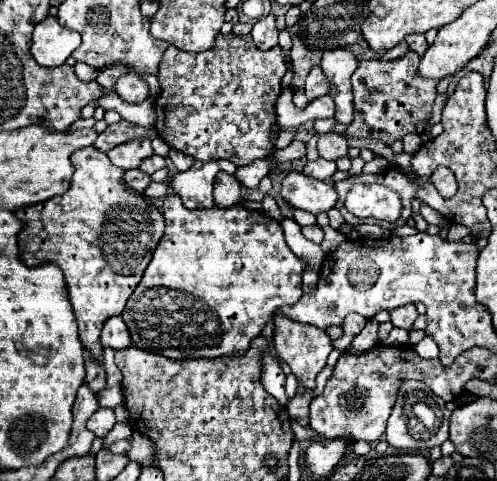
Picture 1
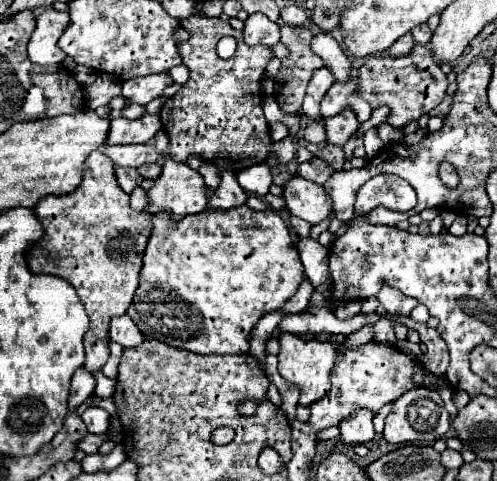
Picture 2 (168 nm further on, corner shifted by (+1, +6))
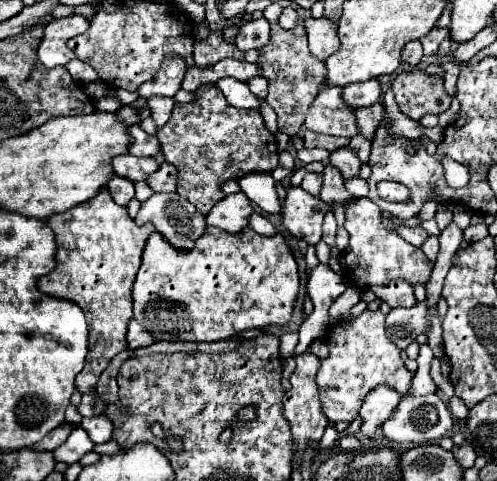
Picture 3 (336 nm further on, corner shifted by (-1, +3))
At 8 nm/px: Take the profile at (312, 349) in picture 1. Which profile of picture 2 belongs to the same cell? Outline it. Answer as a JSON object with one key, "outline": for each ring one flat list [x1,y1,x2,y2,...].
{"outline":[[282,333,278,337,280,353,278,353,278,371,280,375,300,389,300,405,312,405,314,401,322,399,330,389,330,369,336,361,336,345,330,341,318,339,302,339,300,335]]}

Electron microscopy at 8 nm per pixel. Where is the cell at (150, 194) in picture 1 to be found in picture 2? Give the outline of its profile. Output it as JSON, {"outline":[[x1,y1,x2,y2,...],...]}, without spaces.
{"outline":[[92,151,88,159,84,161,84,175,82,183,66,195,48,195,38,201,34,207,36,217,42,221,44,235,40,241,36,241,28,253,26,253,26,263,32,273,48,273,56,277,64,277,70,281,84,303,84,309,90,317,90,327,84,335,84,349,86,349,86,361,84,367,90,371,100,371,102,365,108,361,110,351,108,351,108,323,116,315,124,315,128,305,132,303,132,295,138,287,138,273,142,269,142,255,148,245,150,233,152,233,152,213,144,211,148,207,148,193,142,187,136,187,134,193,130,193,130,205,128,205,128,195,120,189,116,183,116,173,112,161,100,151]]}

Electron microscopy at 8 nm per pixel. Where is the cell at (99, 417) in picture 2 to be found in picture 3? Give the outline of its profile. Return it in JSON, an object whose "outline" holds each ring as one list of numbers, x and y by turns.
{"outline":[[106,414,92,416,92,418,82,418,80,426,88,432,88,436,94,444,104,444,112,438,112,422]]}

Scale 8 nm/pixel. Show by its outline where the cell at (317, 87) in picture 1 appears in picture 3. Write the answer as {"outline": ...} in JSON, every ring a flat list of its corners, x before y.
{"outline":[[322,86,320,94,308,110,304,126,318,134,352,138,358,134,358,126,352,118,354,112,342,100,342,88]]}

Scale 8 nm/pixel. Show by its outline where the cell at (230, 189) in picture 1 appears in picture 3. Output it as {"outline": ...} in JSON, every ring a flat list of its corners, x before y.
{"outline":[[244,192,230,194,220,200,206,216,208,226,216,226,226,232,242,232,248,228,248,218,252,214,252,204]]}

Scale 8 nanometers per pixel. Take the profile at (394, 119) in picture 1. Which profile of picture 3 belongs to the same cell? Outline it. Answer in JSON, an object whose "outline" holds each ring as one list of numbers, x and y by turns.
{"outline":[[422,70,402,72,392,82,398,108,412,120,420,120,424,114,442,114,448,110,452,98,444,92,440,76,428,76]]}

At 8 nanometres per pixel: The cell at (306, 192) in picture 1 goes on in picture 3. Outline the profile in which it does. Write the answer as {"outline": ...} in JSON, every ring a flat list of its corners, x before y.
{"outline":[[290,188,282,208,284,228,298,240,306,240,316,246,322,238,322,218,328,212,328,204,306,190]]}

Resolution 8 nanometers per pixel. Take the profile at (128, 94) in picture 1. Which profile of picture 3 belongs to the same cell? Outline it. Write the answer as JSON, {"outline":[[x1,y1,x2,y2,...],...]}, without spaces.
{"outline":[[170,56,170,60,162,62,158,76,154,76,154,80,150,80,138,88,138,94,142,98,174,96,180,90,184,72,186,72,186,60,182,60,180,56,174,56,174,58]]}

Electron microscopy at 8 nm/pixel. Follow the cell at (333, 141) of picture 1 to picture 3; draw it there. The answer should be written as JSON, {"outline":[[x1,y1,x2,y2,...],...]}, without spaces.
{"outline":[[326,166,322,172,324,184,320,190,320,198,328,204,340,204,342,200,352,200,352,194,344,188,344,178,334,166]]}

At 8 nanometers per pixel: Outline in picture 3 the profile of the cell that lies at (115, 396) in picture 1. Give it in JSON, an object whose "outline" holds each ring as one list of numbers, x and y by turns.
{"outline":[[79,425,72,428,68,440,58,446,52,454,54,454,54,460,56,462,64,462,64,464,74,464,78,462,86,452,90,452,94,446,94,442,86,436,84,428,80,428]]}

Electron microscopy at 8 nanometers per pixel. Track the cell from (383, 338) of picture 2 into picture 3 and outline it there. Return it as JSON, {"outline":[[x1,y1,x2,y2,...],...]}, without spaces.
{"outline":[[416,302,412,308,394,308,386,316,386,332,388,338,398,346,398,348,408,348,418,334,428,330,428,320,426,320,426,310,428,304]]}

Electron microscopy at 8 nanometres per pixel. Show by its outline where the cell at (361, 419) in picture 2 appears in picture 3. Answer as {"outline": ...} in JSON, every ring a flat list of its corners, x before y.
{"outline":[[384,384,374,388,374,392,370,392,370,396,366,396,366,400,360,408,360,416,364,418,360,432,366,436,372,436,378,430,378,426,382,426,382,422,394,412,394,408,398,406,400,400,402,400,402,394,394,392,392,388,386,388]]}

